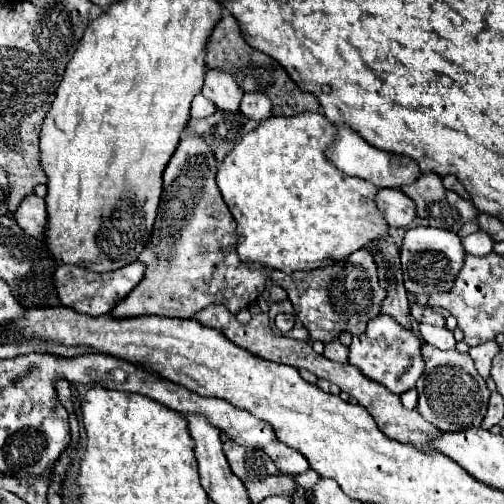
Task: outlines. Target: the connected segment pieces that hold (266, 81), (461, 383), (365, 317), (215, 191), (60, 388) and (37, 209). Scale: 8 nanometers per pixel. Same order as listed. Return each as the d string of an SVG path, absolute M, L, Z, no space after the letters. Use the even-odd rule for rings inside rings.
M225 11L223 19L217 23L217 27L213 29L209 43L207 43L207 67L221 67L225 71L231 71L237 79L237 83L243 87L243 91L261 91L265 95L269 95L273 109L271 115L273 117L291 117L291 115L299 115L299 113L307 113L307 111L319 111L319 101L313 93L305 93L301 91L291 77L287 75L287 71L269 55L255 51L253 47L249 47L241 35L239 23L235 21L235 17Z
M423 345L423 359L425 373L417 383L419 393L417 411L439 431L463 431L469 427L479 427L487 411L489 389L475 371L469 353L459 353L457 349L441 351L431 345Z
M359 249L343 261L301 273L299 279L287 277L283 289L289 293L289 301L293 303L297 317L307 327L311 341L319 339L329 343L339 339L339 333L343 331L361 335L367 327L367 321L379 315L381 301L385 299L385 289L379 287L377 267L371 257L371 251Z
M195 133L183 135L177 151L173 153L167 169L163 173L163 195L159 213L155 219L155 227L151 233L151 241L139 255L139 261L147 265L147 277L123 299L111 317L127 319L141 315L161 315L161 317L193 317L197 311L209 305L225 305L229 311L237 313L241 307L255 301L265 289L265 269L259 263L243 263L235 253L237 243L237 227L231 211L227 209L221 191L215 183L217 161L211 155L211 147L203 143L203 139Z
M59 379L57 383L55 383L55 391L57 391L57 395L59 395L59 401L61 401L61 405L67 409L67 411L73 411L73 403L71 403L71 389L69 389L69 381L65 381L65 379Z
M29 195L23 199L23 203L19 205L19 209L15 211L15 221L19 223L19 227L23 227L23 231L35 239L45 239L45 231L47 231L47 207L45 207L45 199L37 197L37 195Z

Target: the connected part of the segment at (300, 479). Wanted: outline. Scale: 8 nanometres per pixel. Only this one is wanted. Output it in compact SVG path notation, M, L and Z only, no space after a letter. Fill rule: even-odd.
M309 469L309 471L305 471L305 473L301 473L301 475L297 475L297 477L295 477L297 485L299 485L299 487L303 487L305 491L307 491L307 489L311 489L311 487L315 487L317 479L319 479L319 475L317 475L313 469Z

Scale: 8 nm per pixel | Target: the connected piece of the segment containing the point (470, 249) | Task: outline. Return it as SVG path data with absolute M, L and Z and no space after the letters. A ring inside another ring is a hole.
M475 231L475 233L467 235L467 237L463 237L461 243L463 243L465 253L471 253L471 255L479 255L481 257L481 255L487 255L487 253L493 251L493 241L483 231Z

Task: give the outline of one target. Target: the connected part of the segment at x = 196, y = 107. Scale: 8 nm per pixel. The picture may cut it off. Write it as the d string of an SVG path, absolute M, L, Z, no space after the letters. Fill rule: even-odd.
M201 93L195 95L195 99L191 103L191 117L193 119L205 119L205 117L213 115L215 111L217 111L217 107L209 99L205 99Z

